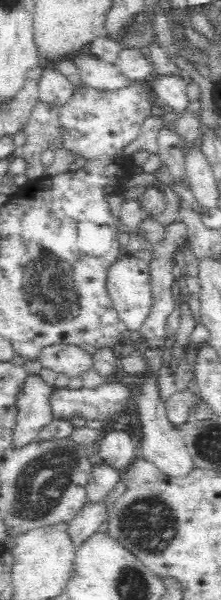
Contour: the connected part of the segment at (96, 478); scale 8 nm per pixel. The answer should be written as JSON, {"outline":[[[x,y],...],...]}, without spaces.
{"outline":[[[103,459],[100,463],[91,464],[85,487],[89,501],[102,501],[121,480],[122,471],[122,468],[110,465]]]}

